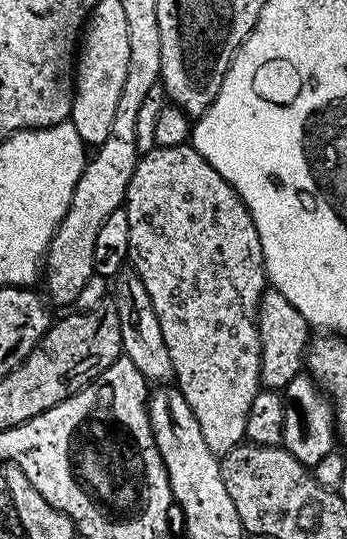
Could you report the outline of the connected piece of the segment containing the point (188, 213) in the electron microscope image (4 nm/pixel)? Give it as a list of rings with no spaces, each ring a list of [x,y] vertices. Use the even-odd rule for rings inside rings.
[[[187,143],[176,147],[157,146],[150,153],[141,154],[138,166],[132,171],[132,179],[128,183],[124,208],[128,215],[128,235],[130,236],[129,264],[140,275],[140,283],[148,290],[148,299],[152,299],[152,311],[156,311],[156,319],[160,319],[160,332],[164,335],[164,347],[168,347],[168,356],[172,359],[174,381],[176,387],[184,395],[188,407],[192,407],[192,415],[196,415],[196,423],[200,423],[200,431],[204,435],[204,443],[208,443],[208,451],[212,451],[218,458],[222,458],[237,445],[243,444],[246,435],[248,411],[252,407],[252,399],[256,399],[262,376],[260,375],[260,335],[258,323],[255,320],[258,311],[258,301],[268,288],[266,264],[260,247],[260,235],[256,231],[256,223],[243,203],[241,195],[229,185],[200,155],[194,150],[193,144]]]

